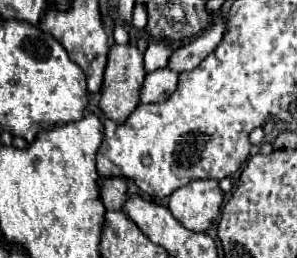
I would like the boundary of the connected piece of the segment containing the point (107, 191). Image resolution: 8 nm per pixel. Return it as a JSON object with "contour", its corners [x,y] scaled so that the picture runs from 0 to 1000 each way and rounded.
{"contour":[[[401,682],[347,690],[340,713],[340,767],[360,814],[407,814],[421,767],[428,767],[428,713]]]}

